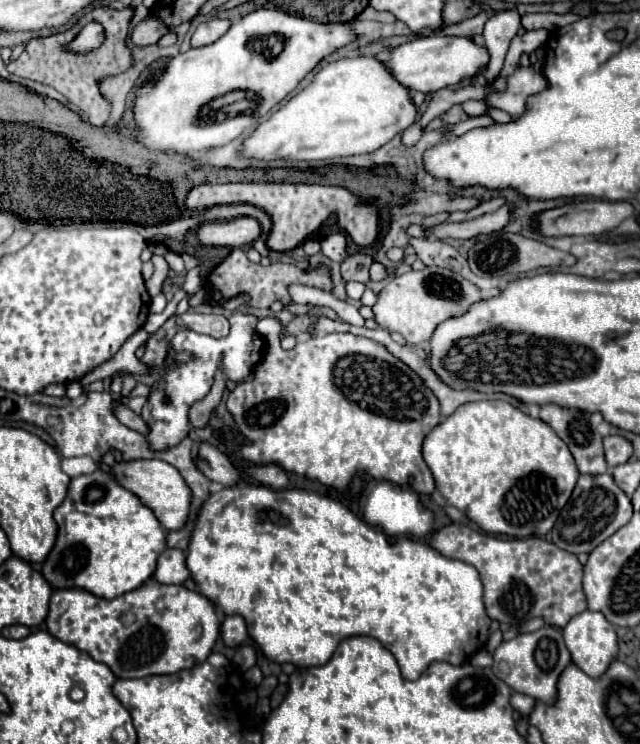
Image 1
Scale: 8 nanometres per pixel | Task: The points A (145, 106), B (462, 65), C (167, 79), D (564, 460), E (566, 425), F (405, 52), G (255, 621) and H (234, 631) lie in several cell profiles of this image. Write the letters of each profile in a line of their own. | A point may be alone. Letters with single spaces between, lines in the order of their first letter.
A C
B F
D
E
G
H

